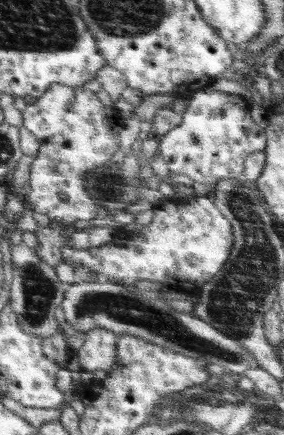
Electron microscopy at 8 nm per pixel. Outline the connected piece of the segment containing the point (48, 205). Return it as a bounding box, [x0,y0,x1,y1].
[23,84,124,226]

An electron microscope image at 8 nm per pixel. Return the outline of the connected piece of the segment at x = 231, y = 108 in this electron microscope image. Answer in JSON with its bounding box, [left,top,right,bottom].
[159,88,266,184]

